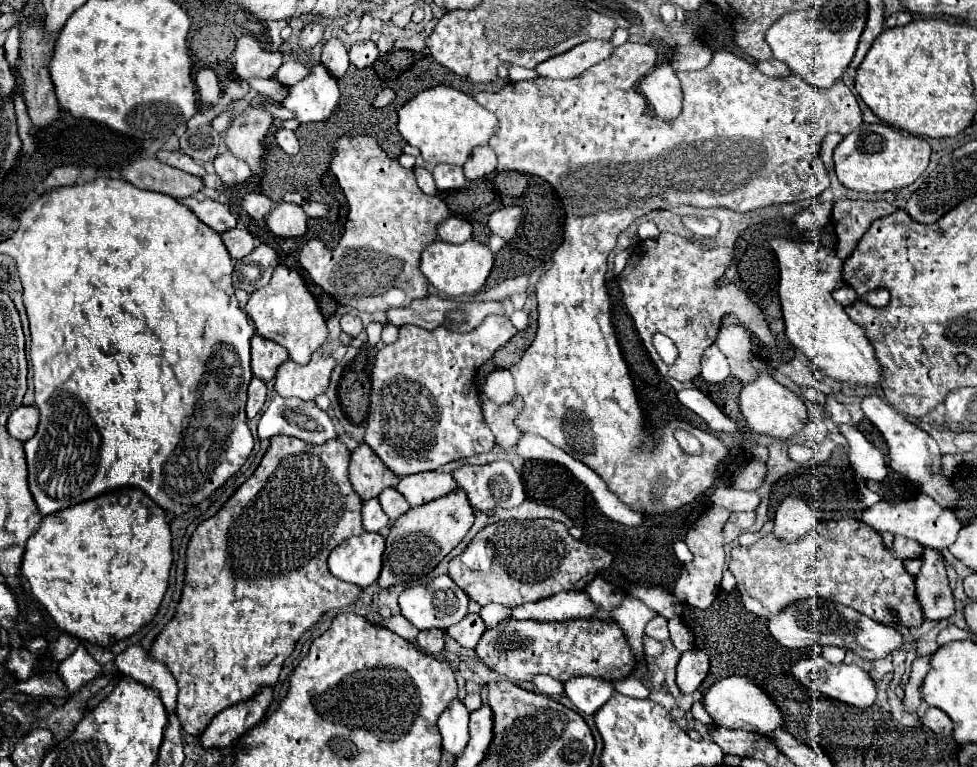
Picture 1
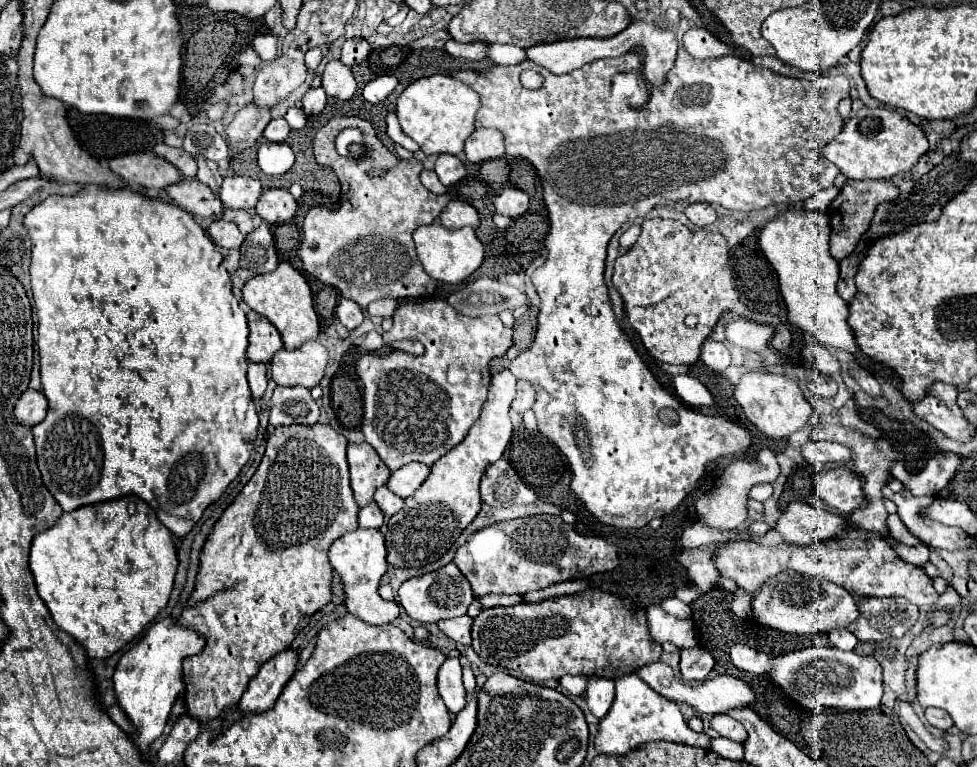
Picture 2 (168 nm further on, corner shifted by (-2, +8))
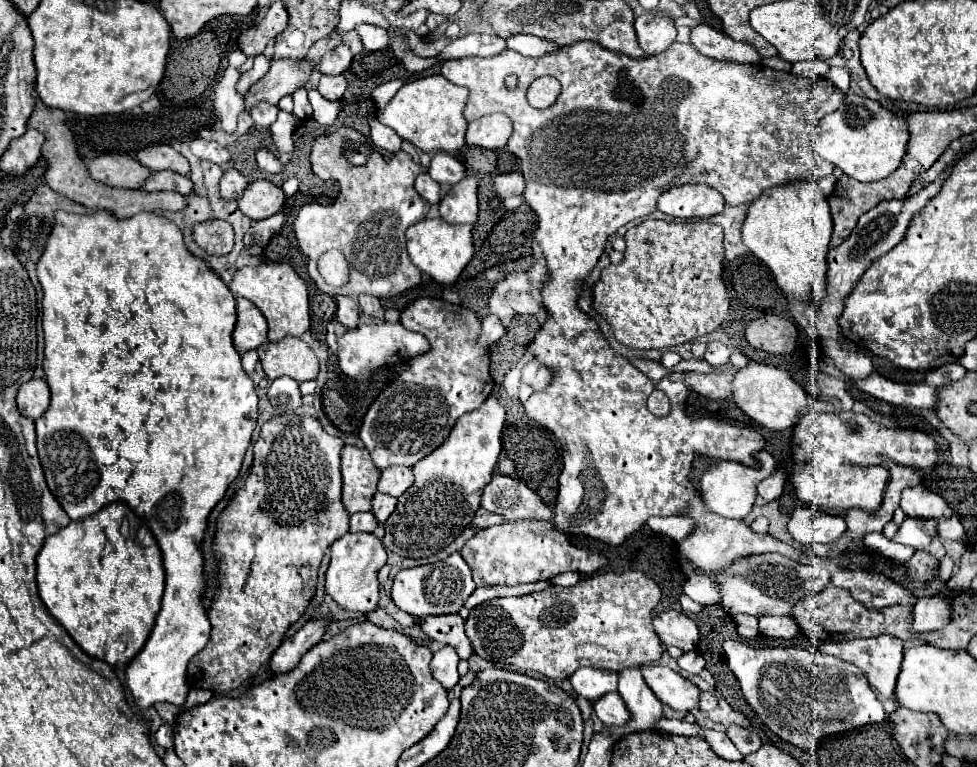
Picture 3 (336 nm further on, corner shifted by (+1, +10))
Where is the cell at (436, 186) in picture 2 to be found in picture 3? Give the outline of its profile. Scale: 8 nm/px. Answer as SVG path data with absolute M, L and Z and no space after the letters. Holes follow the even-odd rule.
M420 174L416 178L416 192L428 202L438 204L440 202L440 184L430 178L430 174Z

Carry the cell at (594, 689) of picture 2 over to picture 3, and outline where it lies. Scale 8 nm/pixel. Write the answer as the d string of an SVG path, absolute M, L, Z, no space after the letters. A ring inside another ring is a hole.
M610 692L596 700L594 710L606 726L626 726L626 722L630 722L630 710L618 692Z

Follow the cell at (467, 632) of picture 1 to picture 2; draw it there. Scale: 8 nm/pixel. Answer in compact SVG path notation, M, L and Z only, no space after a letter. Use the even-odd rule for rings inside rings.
M465 614L465 616L453 618L453 620L439 620L437 626L451 640L461 642L461 644L471 644L471 626L473 626L473 618L471 616Z

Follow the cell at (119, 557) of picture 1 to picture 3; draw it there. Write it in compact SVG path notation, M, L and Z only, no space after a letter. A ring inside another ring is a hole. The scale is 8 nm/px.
M116 502L84 520L70 522L66 528L46 538L36 564L36 580L42 602L66 628L72 640L82 650L86 650L88 656L98 658L110 666L126 666L144 648L160 612L164 566L154 536L126 504Z

